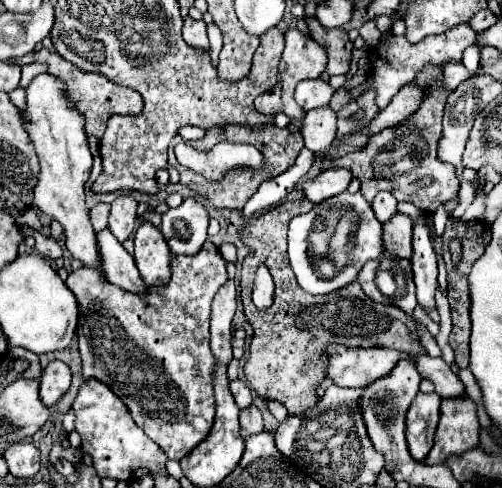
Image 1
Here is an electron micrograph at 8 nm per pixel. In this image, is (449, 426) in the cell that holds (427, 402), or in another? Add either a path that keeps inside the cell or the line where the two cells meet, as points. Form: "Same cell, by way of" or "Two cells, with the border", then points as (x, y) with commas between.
Two cells, with the border (424, 462), (425, 458), (428, 456), (428, 453), (432, 450), (434, 444), (434, 437), (440, 420), (440, 407), (442, 398)

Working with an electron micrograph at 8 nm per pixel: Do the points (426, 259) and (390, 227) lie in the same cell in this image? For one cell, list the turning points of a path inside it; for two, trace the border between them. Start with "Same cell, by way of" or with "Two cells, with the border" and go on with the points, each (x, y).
Two cells, with the border (410, 260), (411, 254), (413, 253), (413, 221)

